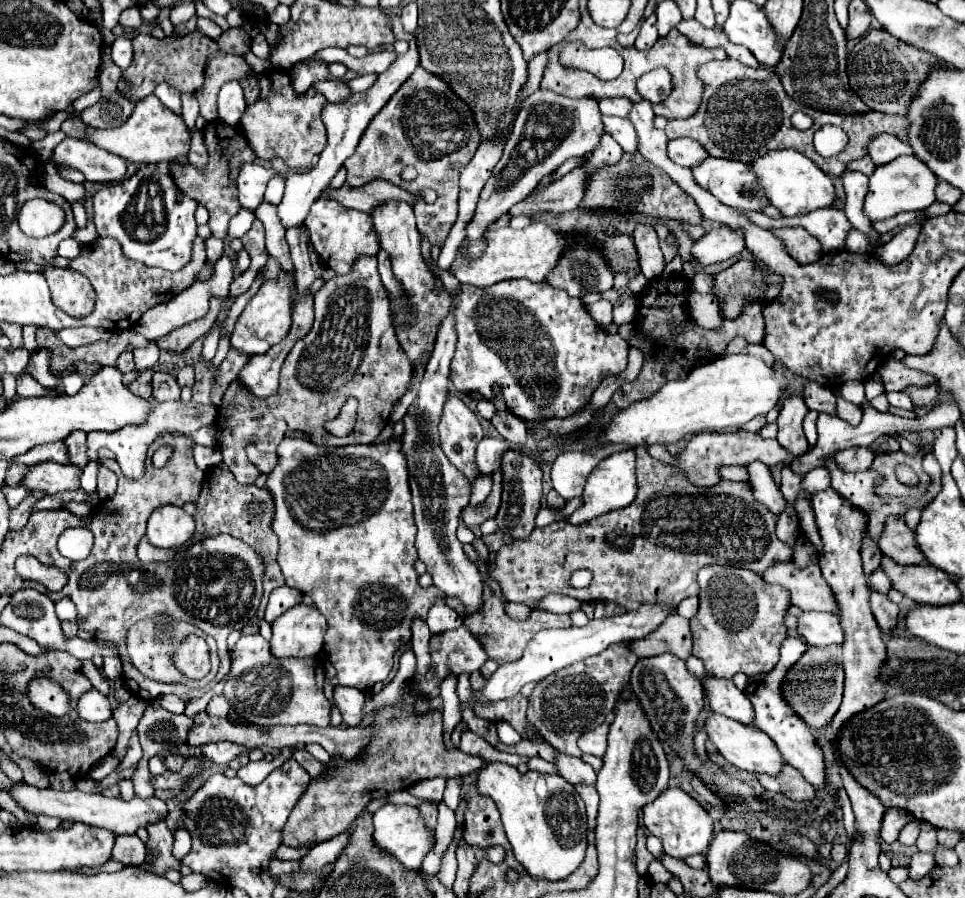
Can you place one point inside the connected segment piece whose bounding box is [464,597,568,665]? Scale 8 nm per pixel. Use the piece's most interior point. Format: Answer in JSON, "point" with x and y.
{"point":[503,638]}

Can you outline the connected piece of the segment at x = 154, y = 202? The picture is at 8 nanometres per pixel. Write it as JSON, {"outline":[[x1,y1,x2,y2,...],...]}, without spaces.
{"outline":[[156,163,156,165,142,165,132,177,122,179,120,183,112,183,102,187,94,197,92,197,92,209,94,209,94,225,100,237,114,237,120,241,124,247,124,253,130,259,142,261,148,267,160,267,166,271,180,271,190,259,192,251,192,239,196,237,196,221,194,221,194,211,196,211,196,201,184,195,172,175,170,175,170,163]]}

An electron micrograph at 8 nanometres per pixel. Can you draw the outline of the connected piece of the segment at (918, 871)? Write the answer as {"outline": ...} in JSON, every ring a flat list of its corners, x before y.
{"outline":[[916,853,912,857,912,863,910,863,910,879,922,879,924,875,928,875,928,871,936,865,934,857,928,855,928,853]]}

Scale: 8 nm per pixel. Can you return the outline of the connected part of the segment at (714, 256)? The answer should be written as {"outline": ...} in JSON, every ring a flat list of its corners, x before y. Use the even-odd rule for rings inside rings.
{"outline":[[714,227,710,233,704,233,700,239,694,241,692,259,698,265,706,267,740,255,744,247,746,243,740,231,736,233,730,227]]}

